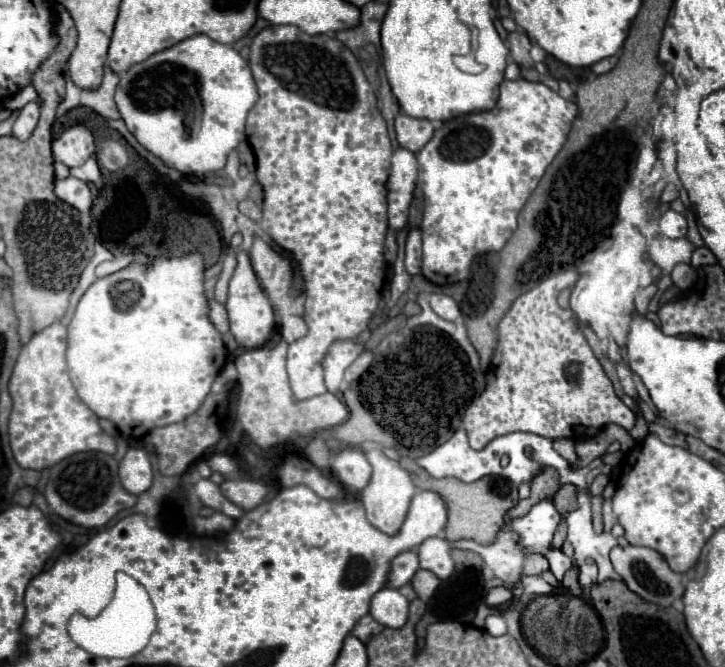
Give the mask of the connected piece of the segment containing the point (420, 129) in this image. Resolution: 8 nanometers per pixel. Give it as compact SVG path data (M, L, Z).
M406 114L396 116L396 138L398 144L406 150L412 150L414 154L432 138L434 126L430 120L416 120Z

